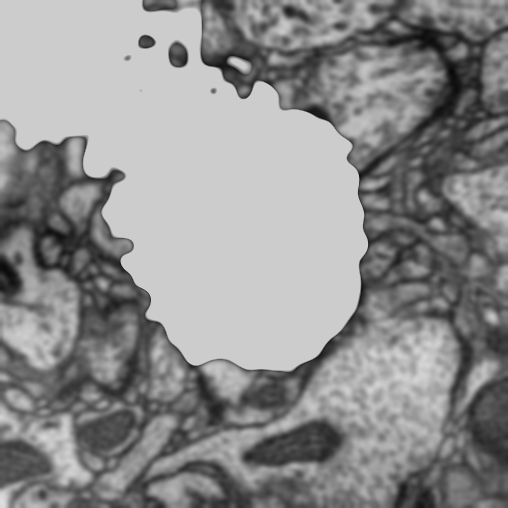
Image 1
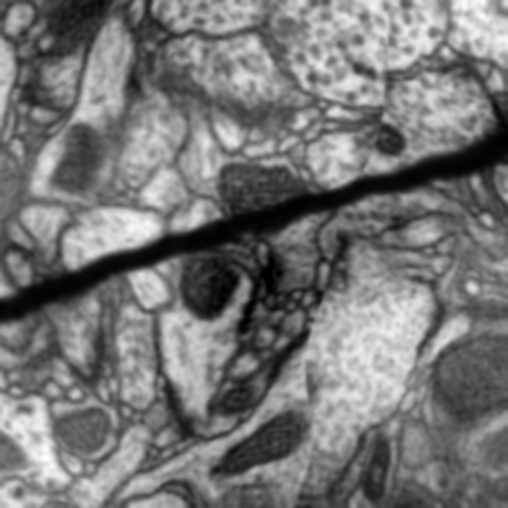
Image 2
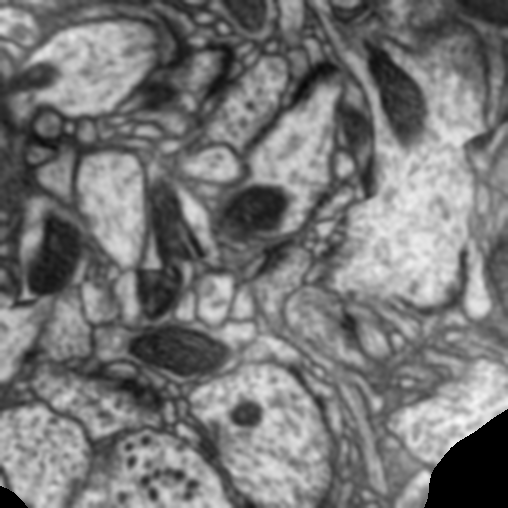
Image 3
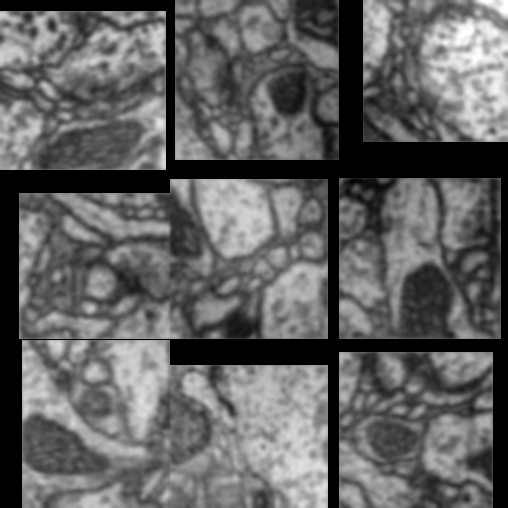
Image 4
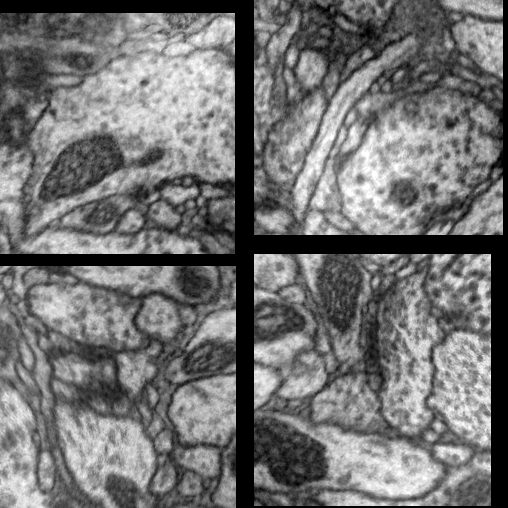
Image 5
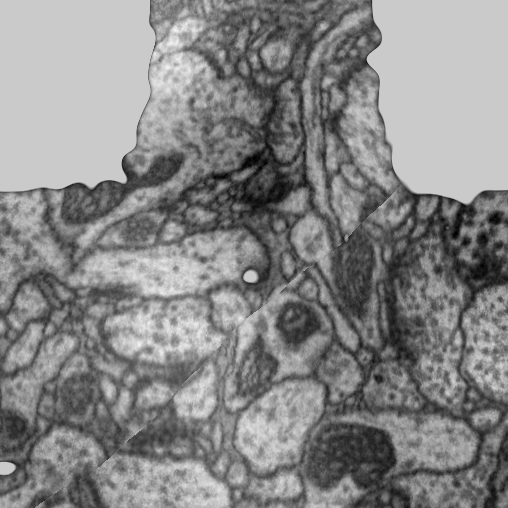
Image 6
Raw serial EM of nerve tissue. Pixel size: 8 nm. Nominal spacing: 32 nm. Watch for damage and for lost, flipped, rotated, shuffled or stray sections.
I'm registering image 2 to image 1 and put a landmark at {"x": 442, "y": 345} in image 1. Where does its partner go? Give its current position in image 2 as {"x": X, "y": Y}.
{"x": 419, "y": 307}

